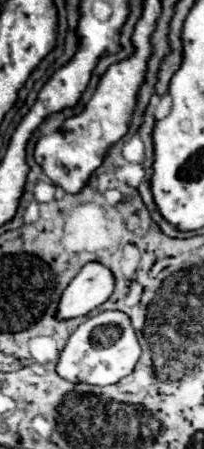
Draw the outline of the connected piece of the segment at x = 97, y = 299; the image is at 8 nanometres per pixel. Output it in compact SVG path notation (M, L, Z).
M89 262L65 288L59 302L57 318L69 320L77 316L87 316L93 308L101 306L113 294L113 290L115 290L113 272L101 262Z

